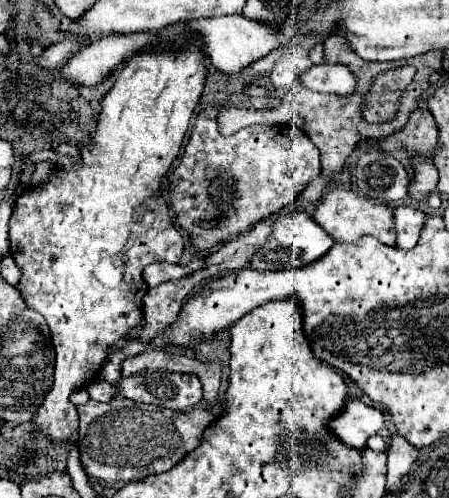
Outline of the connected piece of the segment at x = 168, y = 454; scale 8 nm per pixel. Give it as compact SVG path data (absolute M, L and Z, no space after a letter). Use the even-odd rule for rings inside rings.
M113 398L111 402L95 402L89 400L83 406L77 406L79 412L79 462L89 478L105 480L105 482L135 482L145 476L167 472L177 462L181 462L193 448L199 446L203 430L215 420L215 416L207 408L195 408L191 412L173 412L167 408L159 408L155 404L135 404L125 398Z

